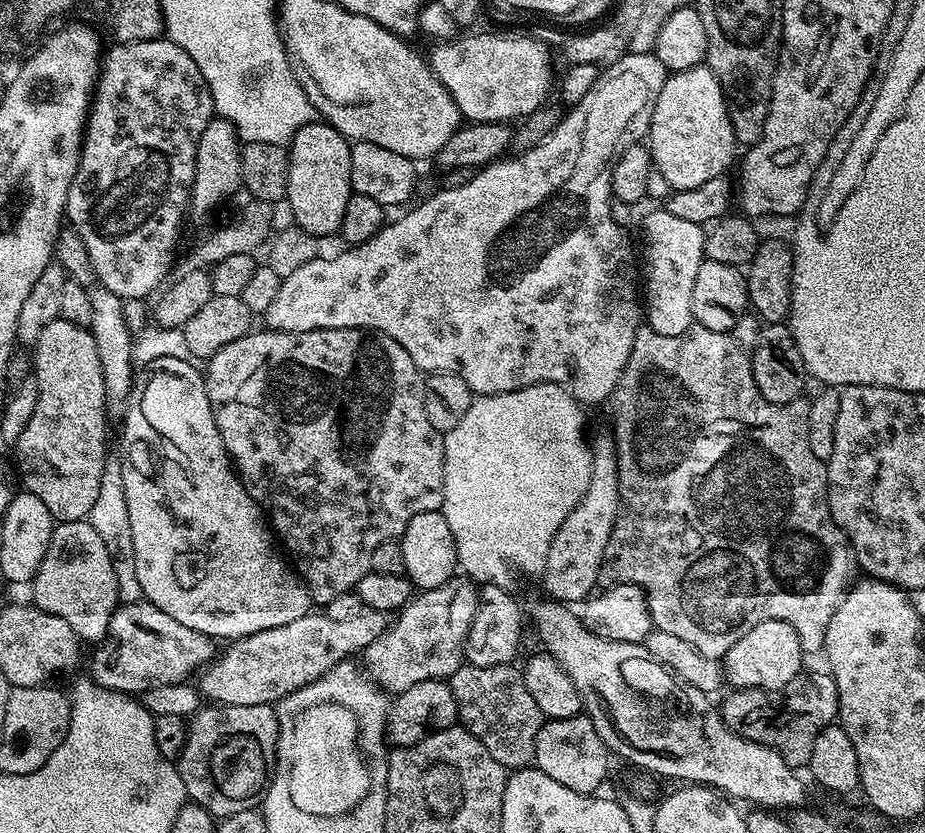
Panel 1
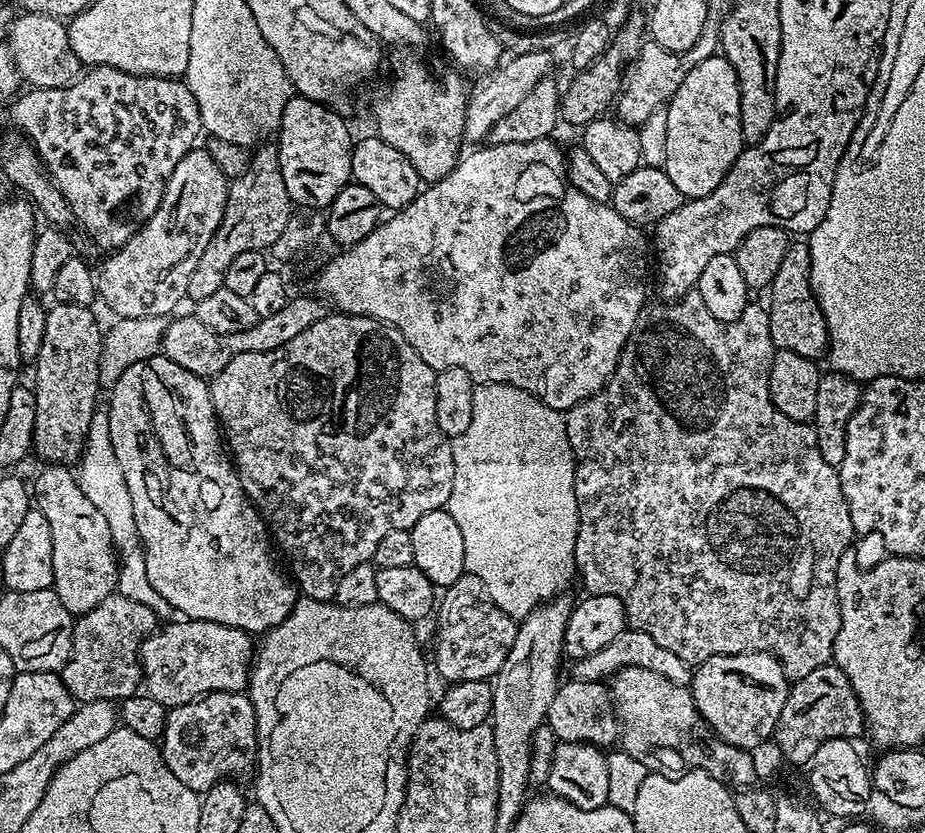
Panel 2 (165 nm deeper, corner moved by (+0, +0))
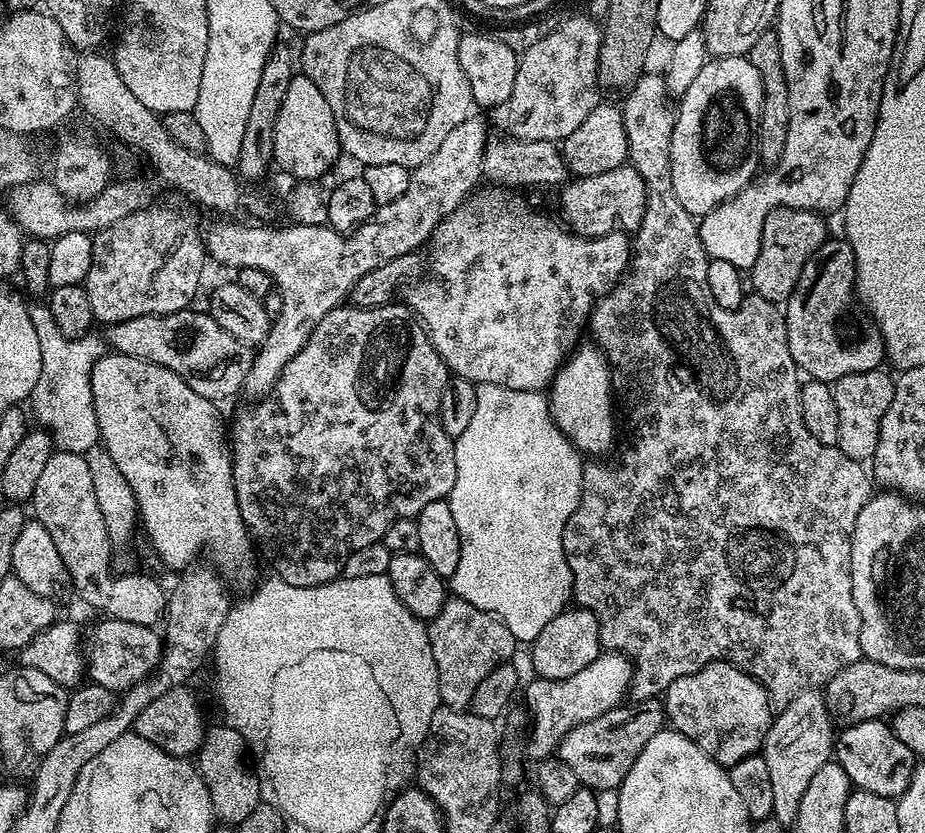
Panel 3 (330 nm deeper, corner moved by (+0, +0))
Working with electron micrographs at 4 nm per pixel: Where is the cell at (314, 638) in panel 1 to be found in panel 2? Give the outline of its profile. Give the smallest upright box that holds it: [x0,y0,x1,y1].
[140,618,254,708]

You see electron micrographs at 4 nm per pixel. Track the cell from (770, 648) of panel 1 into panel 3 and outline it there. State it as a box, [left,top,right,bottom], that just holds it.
[662,660,774,766]

